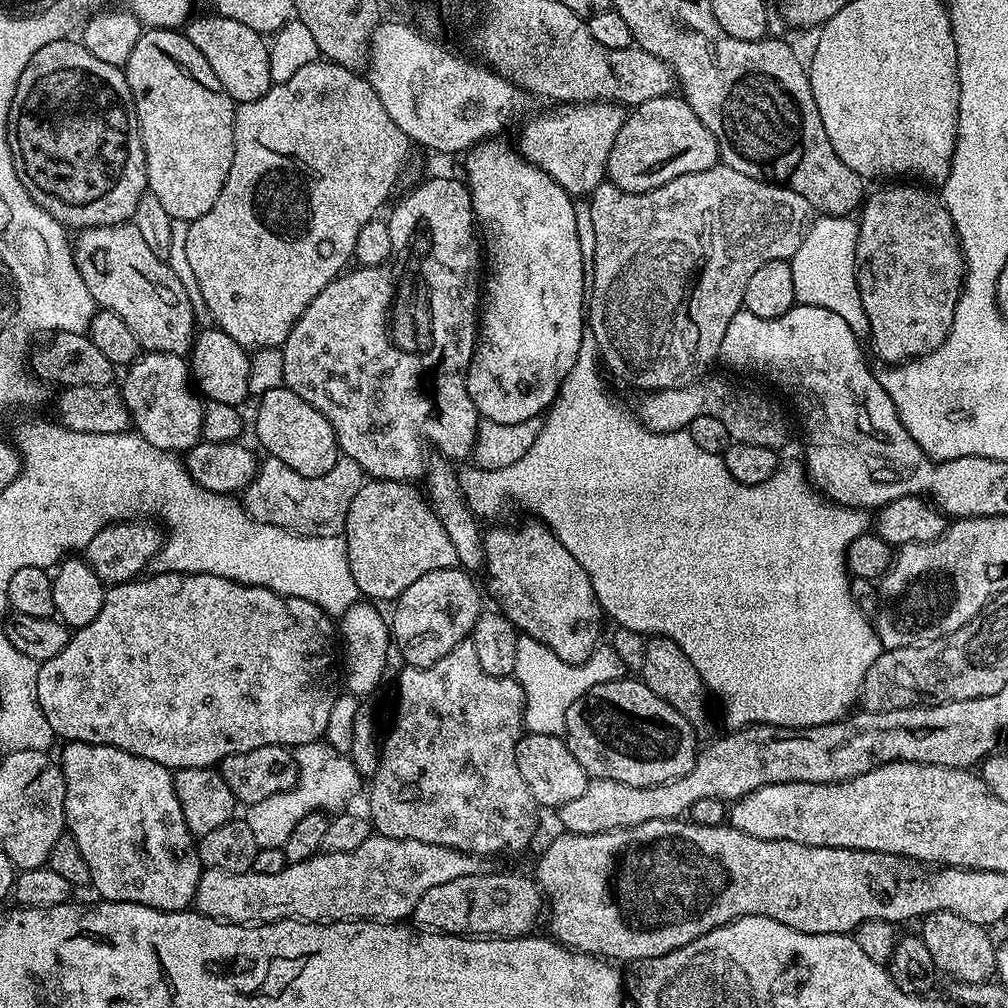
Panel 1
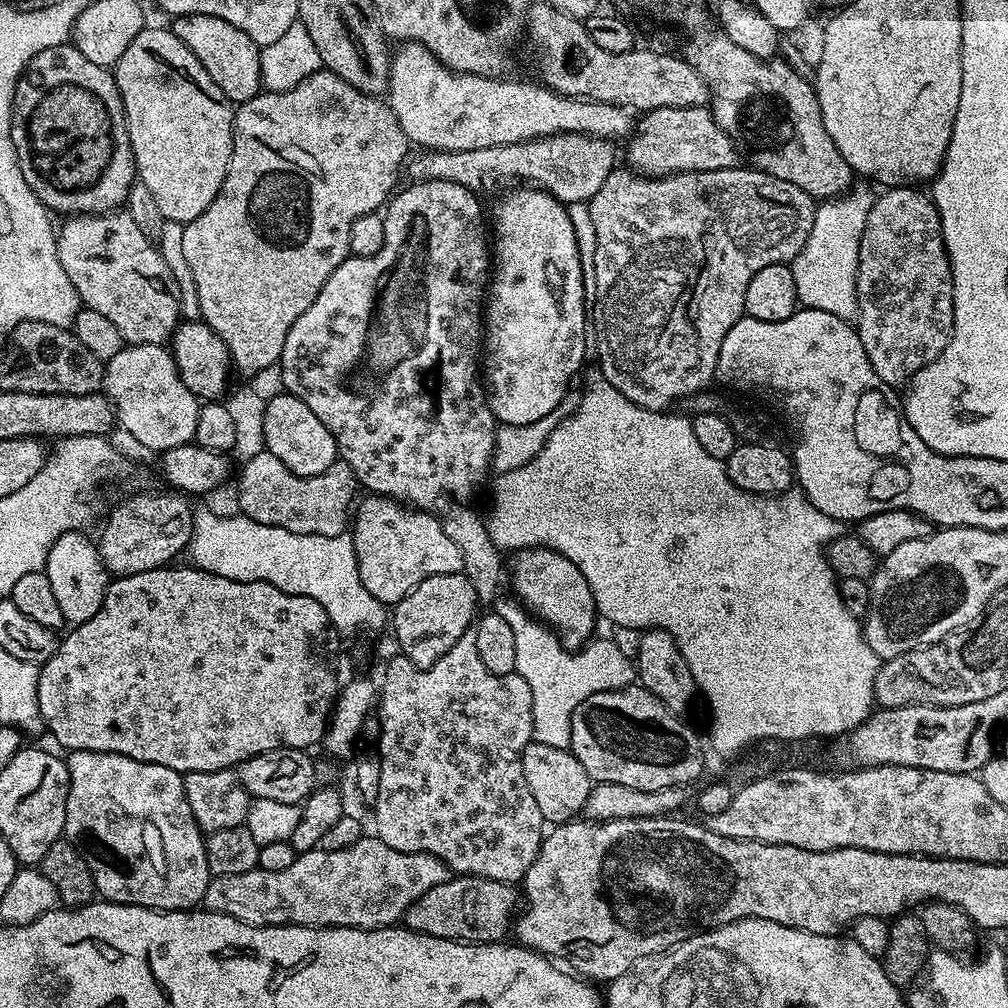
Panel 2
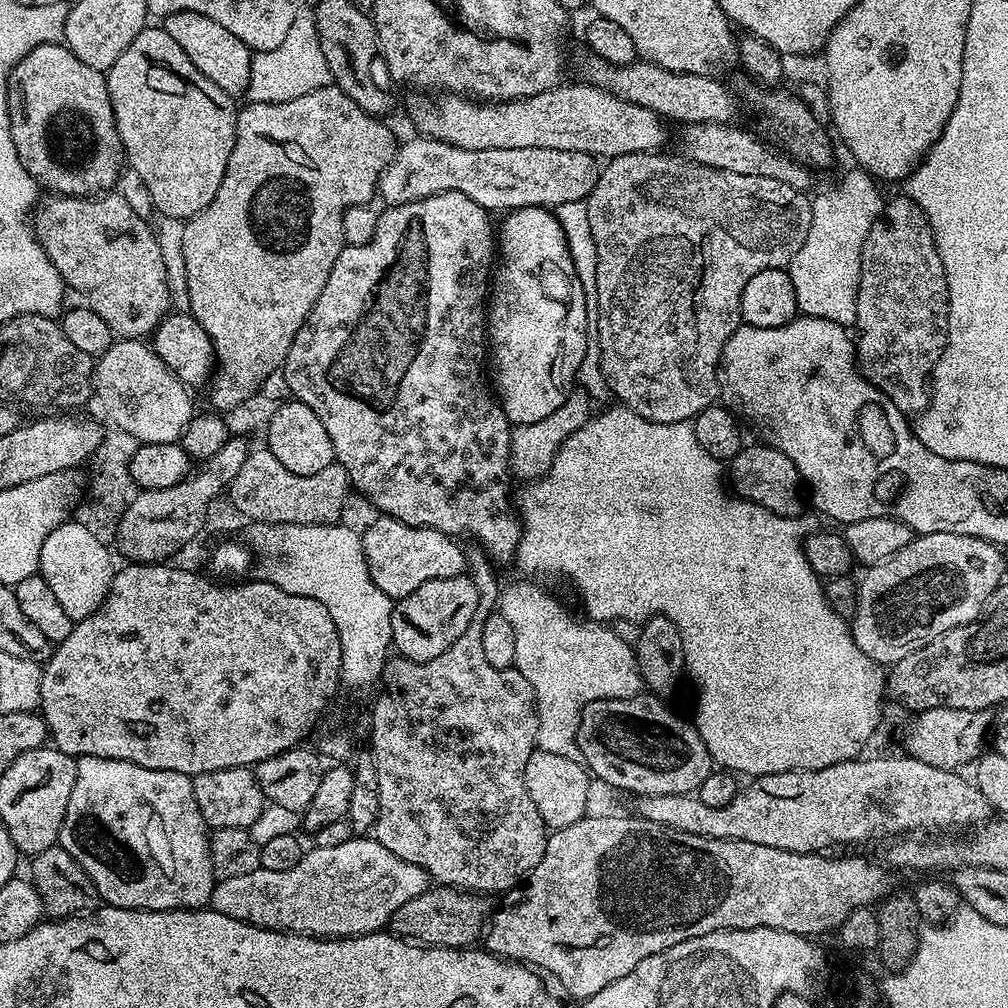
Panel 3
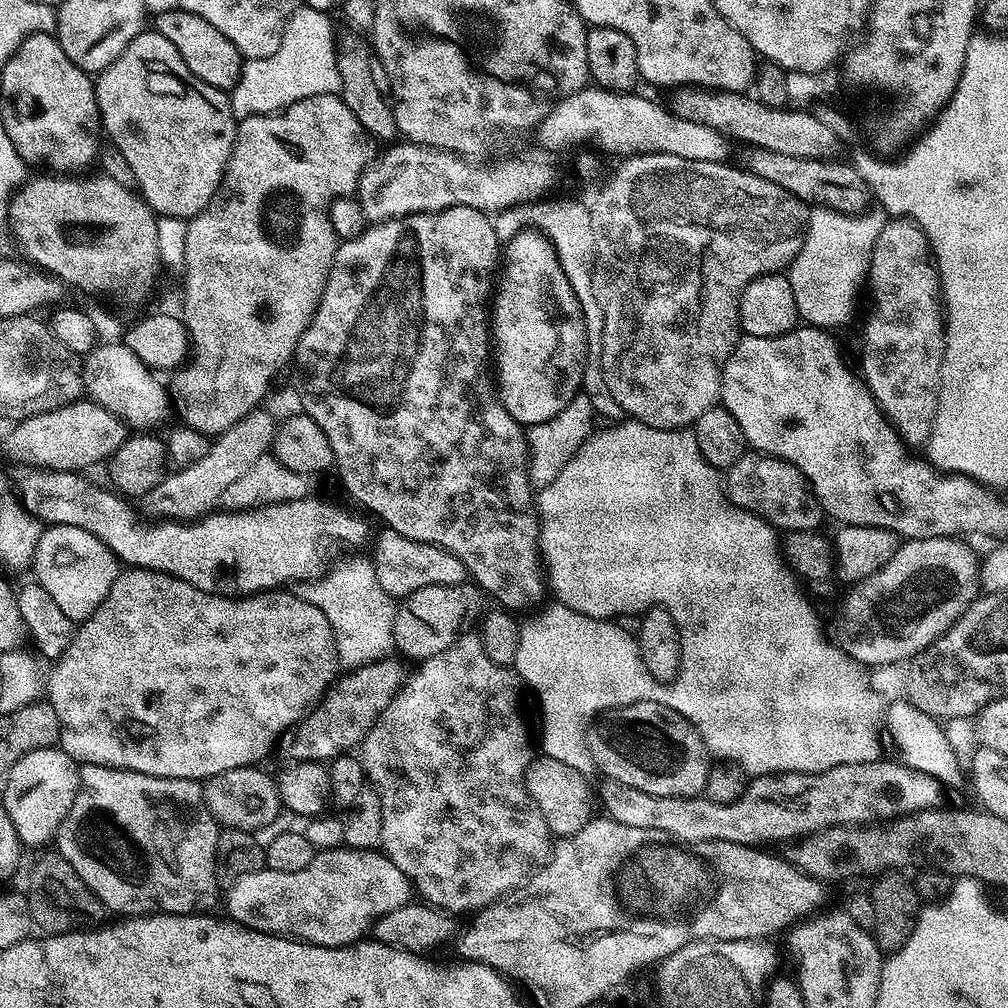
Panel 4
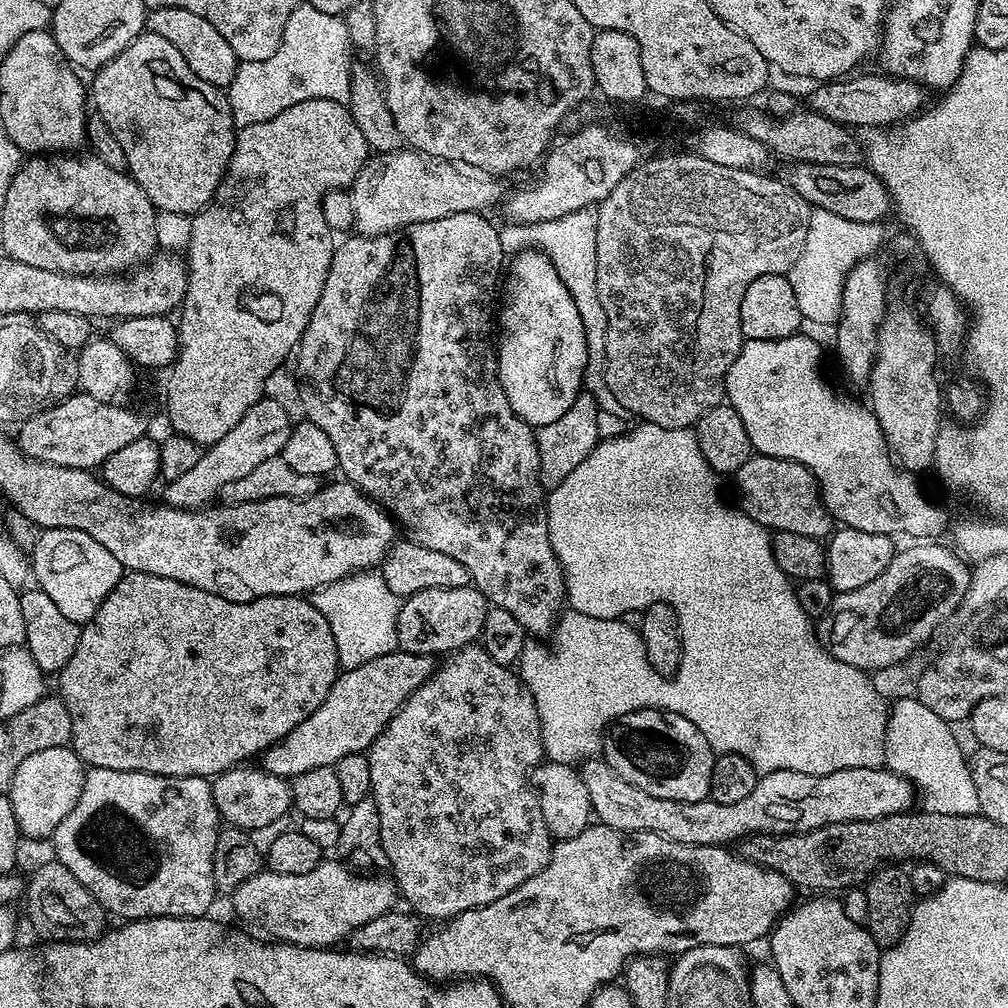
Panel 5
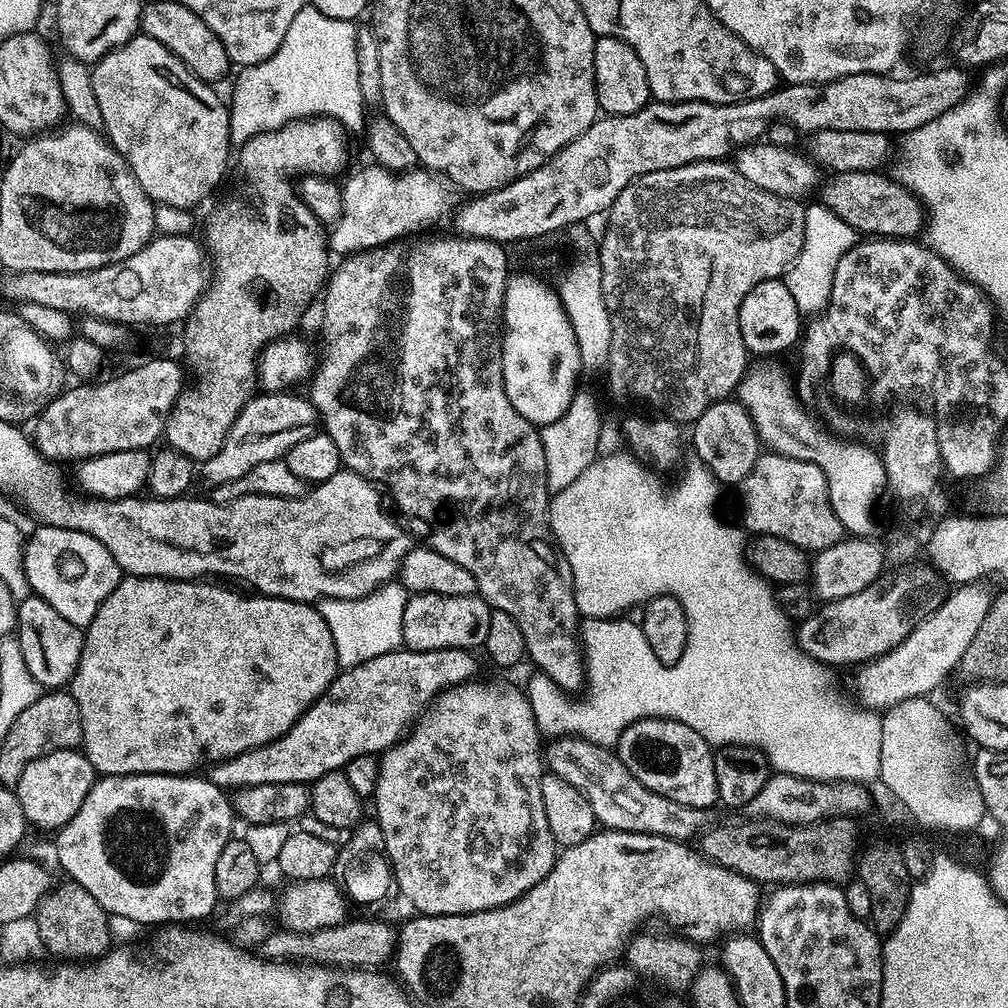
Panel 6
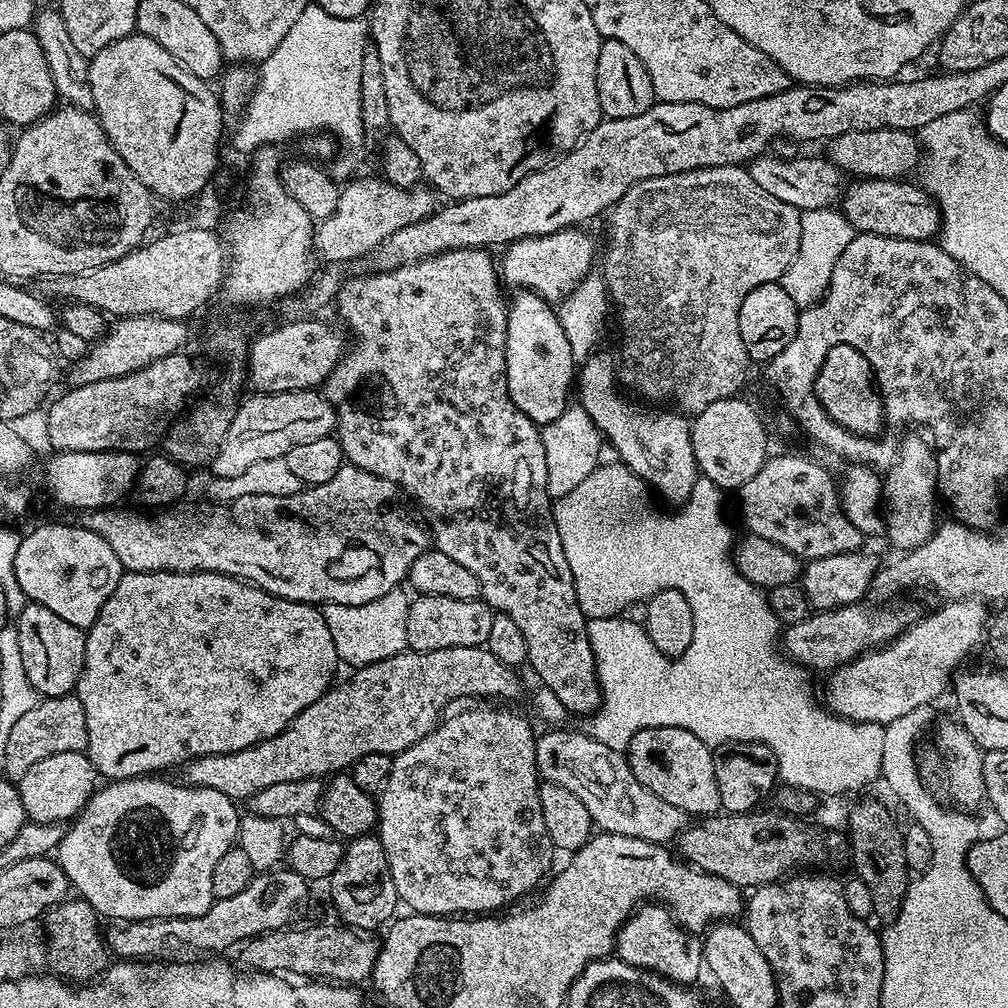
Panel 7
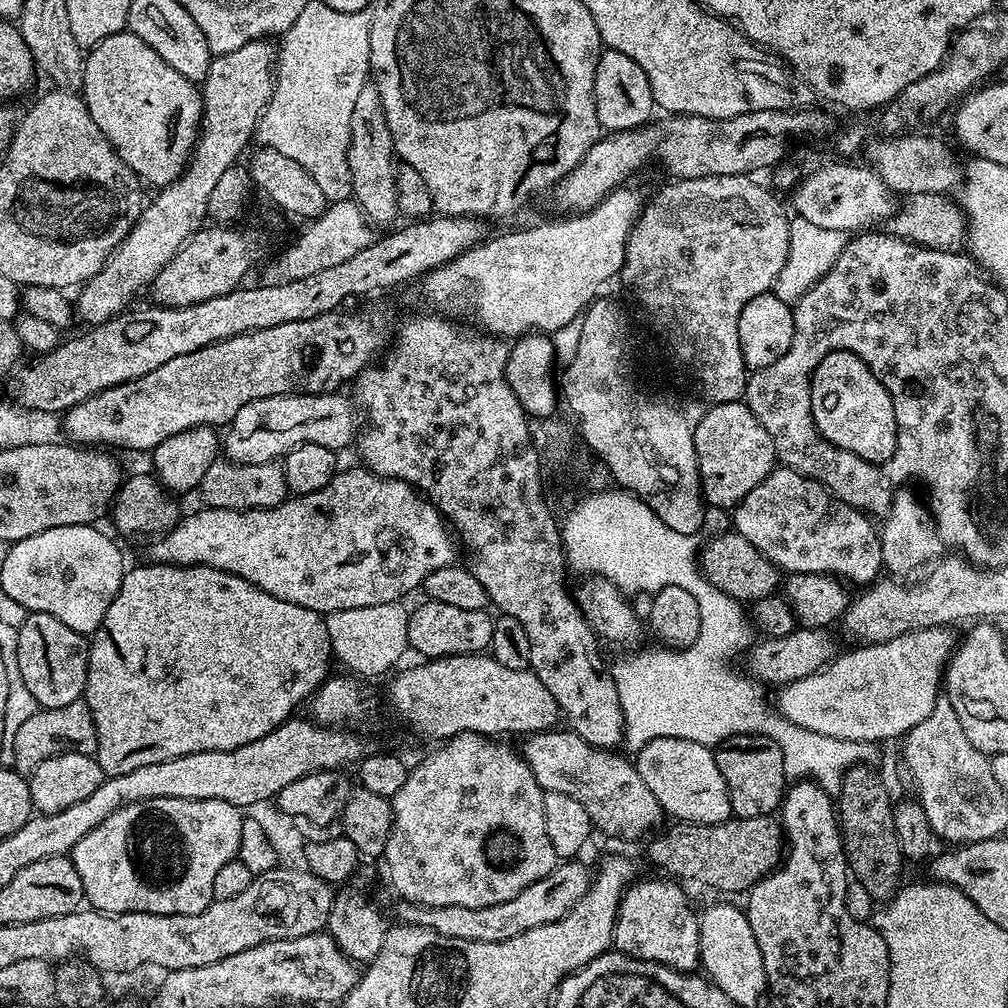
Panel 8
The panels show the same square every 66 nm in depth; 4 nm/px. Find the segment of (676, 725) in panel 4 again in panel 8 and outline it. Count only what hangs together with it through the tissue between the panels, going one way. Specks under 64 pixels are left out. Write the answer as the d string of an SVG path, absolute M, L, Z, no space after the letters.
M669 736L654 738L635 753L634 763L638 774L642 774L642 782L650 786L654 798L658 798L658 802L669 817L676 816L672 818L689 824L721 824L723 820L732 816L730 794L726 790L726 778L722 778L722 770L718 770L716 753L709 745L690 742L686 738L670 738Z

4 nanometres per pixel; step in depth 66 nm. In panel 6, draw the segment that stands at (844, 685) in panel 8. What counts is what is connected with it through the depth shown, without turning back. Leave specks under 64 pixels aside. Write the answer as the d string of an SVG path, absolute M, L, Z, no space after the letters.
M973 582L953 587L948 597L912 631L894 650L877 660L869 660L859 669L856 688L860 691L859 701L873 710L887 710L906 699L927 697L943 682L944 678L957 669L966 646L974 640L974 634L986 618L993 593L988 593L984 582Z

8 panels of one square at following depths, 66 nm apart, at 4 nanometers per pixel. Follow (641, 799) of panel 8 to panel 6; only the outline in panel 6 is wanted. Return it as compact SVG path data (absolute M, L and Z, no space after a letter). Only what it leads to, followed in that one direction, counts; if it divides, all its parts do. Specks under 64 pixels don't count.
M574 736L556 738L549 744L552 745L549 748L547 745L546 748L547 771L551 775L570 782L570 786L579 788L581 794L590 802L597 821L605 829L613 832L654 834L655 836L665 836L671 840L688 842L691 841L691 836L697 835L696 837L699 837L713 823L711 821L711 815L713 813L709 809L682 806L678 802L674 802L662 794L654 794L654 790L642 786L642 782L638 782L638 778L634 778L634 774L630 774L630 770L626 770L626 766L621 762L619 756L616 755L612 748L603 748L602 746L591 744Z

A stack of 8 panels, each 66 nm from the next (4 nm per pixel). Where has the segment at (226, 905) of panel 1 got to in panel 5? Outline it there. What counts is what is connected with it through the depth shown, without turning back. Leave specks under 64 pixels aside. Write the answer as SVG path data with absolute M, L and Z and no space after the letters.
M324 858L306 874L280 874L262 870L254 878L246 878L242 886L231 893L232 908L244 920L249 920L256 928L269 932L271 939L285 944L301 944L303 948L326 948L336 946L339 940L347 941L354 930L374 922L382 914L397 907L398 887L391 875L359 876L344 864Z

